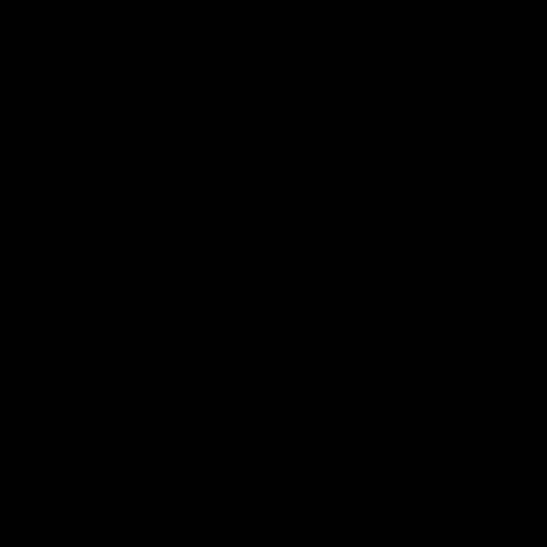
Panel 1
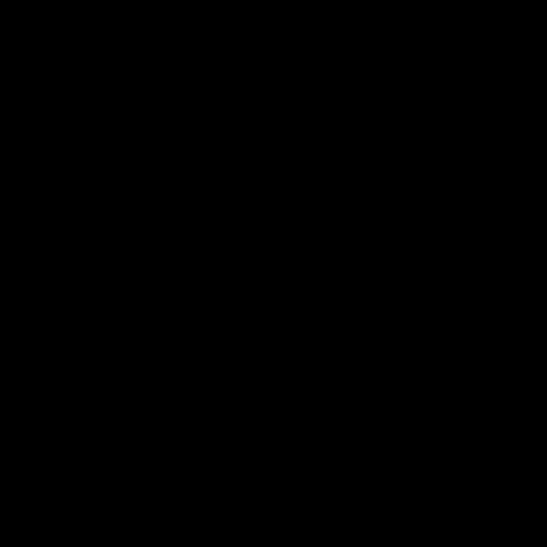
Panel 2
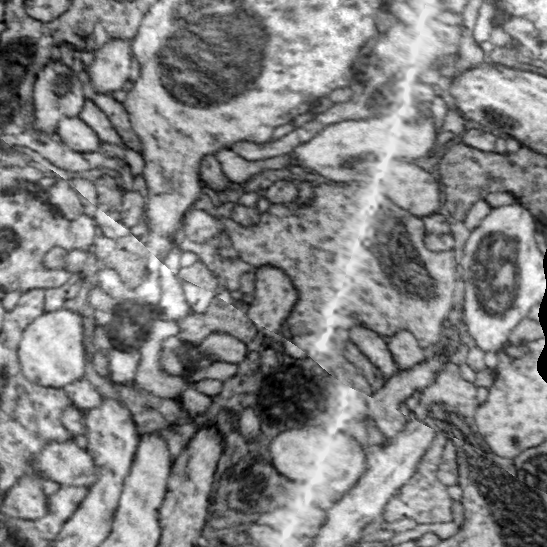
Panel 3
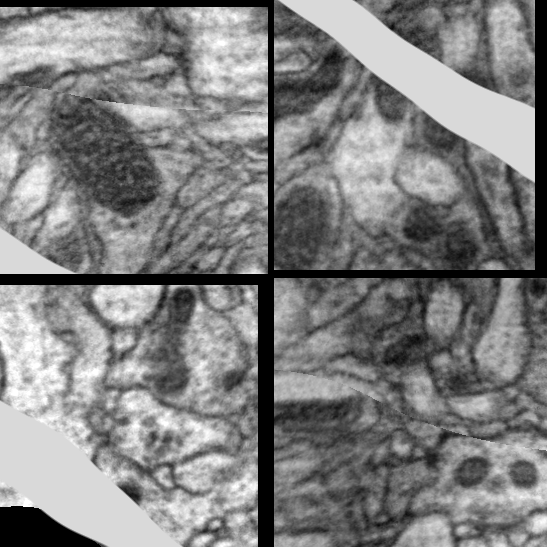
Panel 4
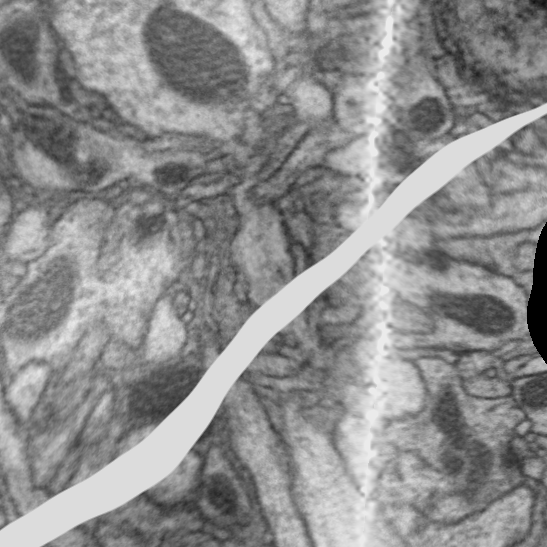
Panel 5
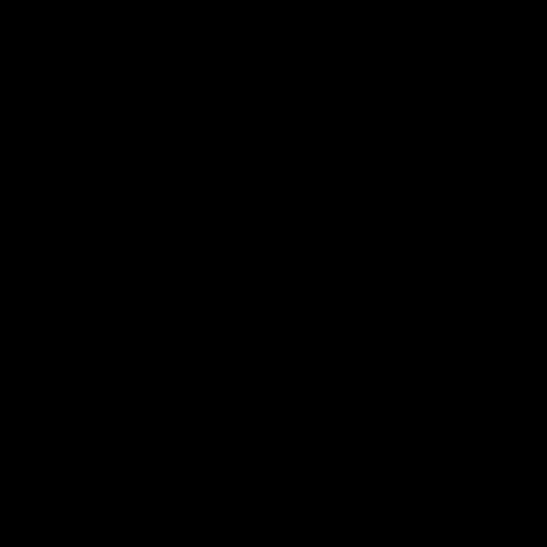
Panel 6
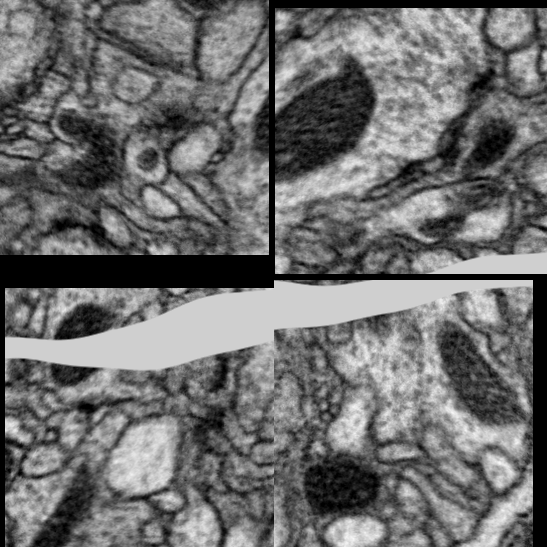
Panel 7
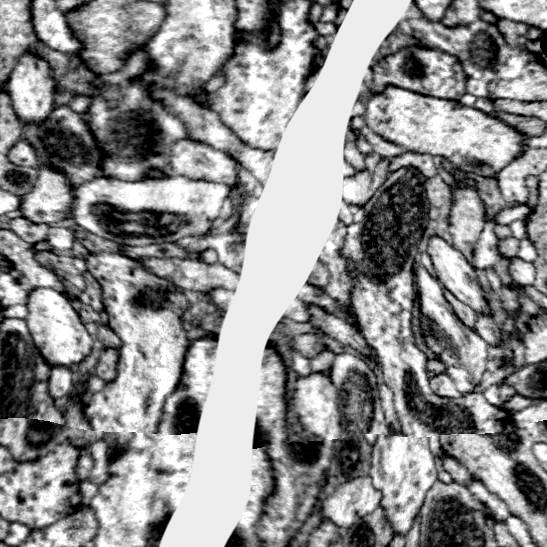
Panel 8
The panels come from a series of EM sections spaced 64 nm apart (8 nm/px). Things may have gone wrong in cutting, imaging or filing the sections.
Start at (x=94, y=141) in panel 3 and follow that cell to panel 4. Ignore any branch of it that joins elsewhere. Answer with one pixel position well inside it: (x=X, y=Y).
(x=481, y=407)

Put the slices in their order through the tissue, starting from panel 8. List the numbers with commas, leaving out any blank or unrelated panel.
8, 4, 5, 7, 3

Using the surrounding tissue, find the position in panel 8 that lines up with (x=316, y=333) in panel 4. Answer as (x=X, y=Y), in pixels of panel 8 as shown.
(x=194, y=141)

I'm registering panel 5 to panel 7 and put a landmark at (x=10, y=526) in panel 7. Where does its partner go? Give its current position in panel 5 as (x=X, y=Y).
(x=511, y=433)

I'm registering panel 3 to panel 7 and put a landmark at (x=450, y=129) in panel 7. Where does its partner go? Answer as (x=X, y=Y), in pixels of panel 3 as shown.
(x=356, y=56)

